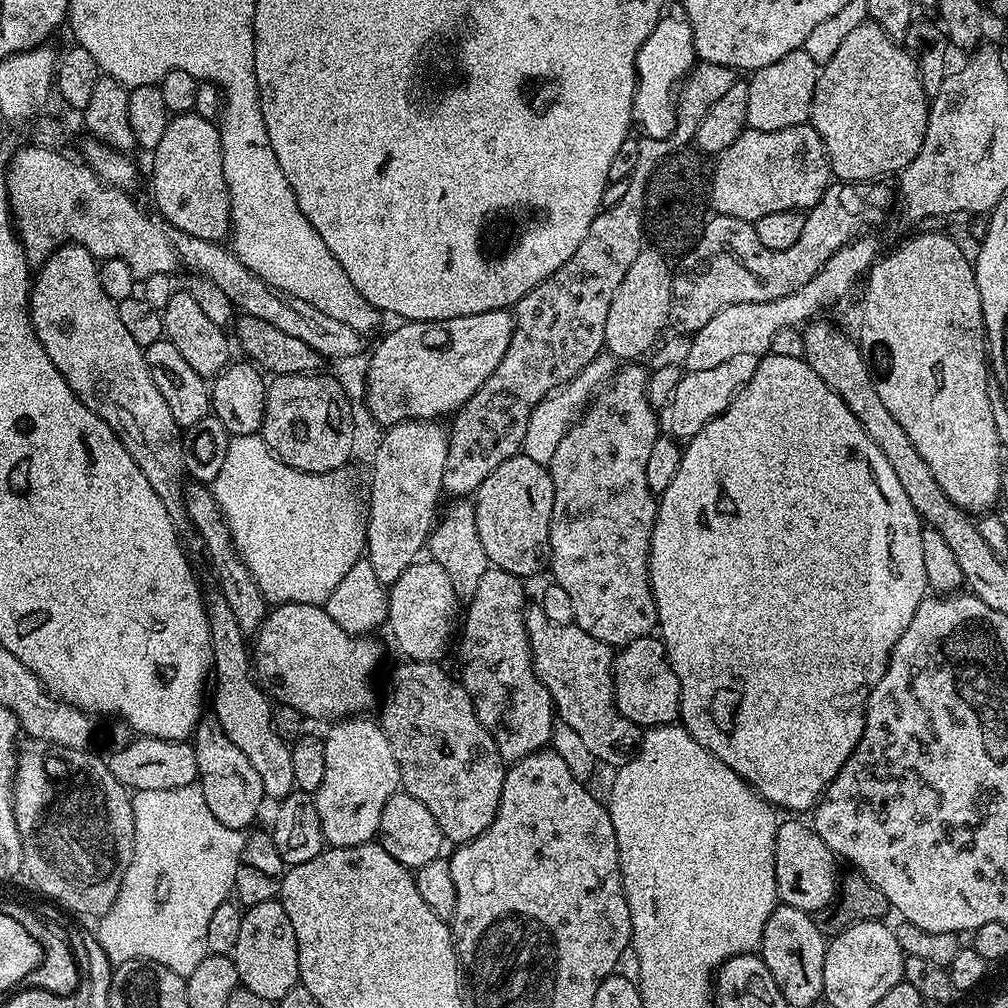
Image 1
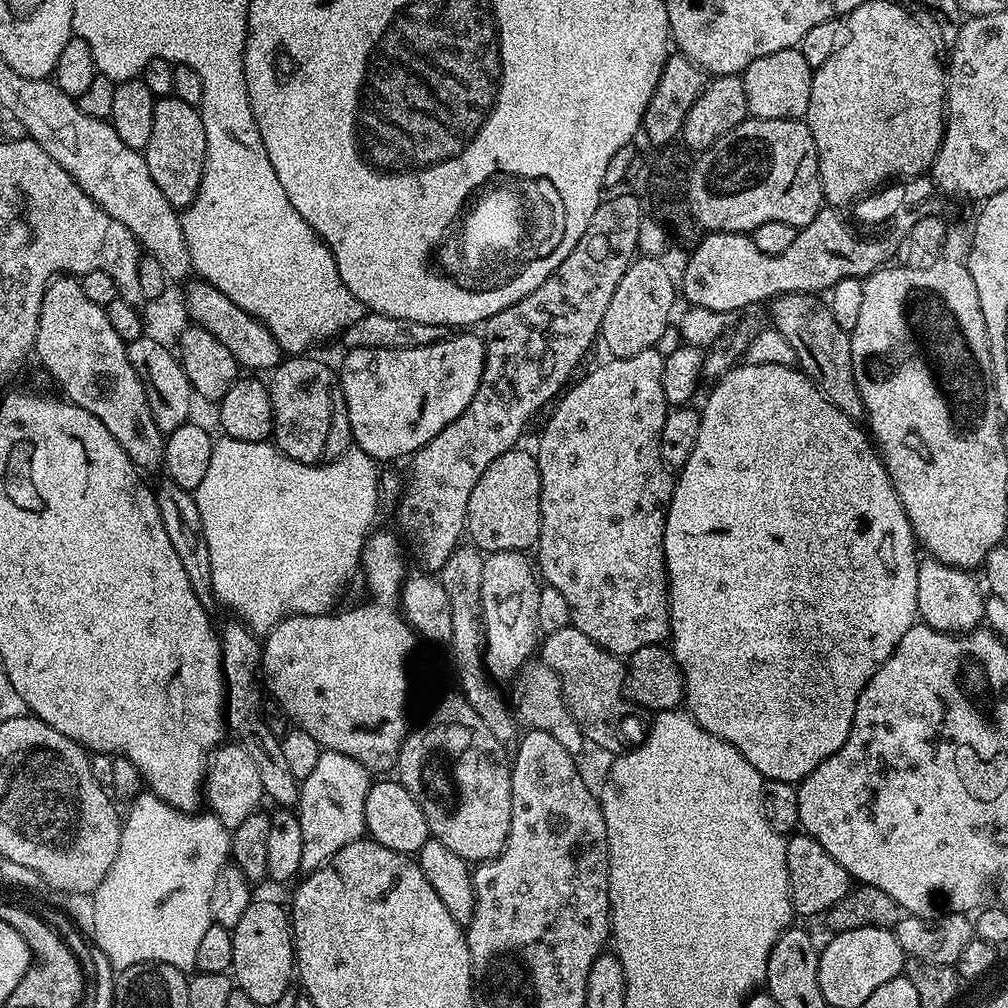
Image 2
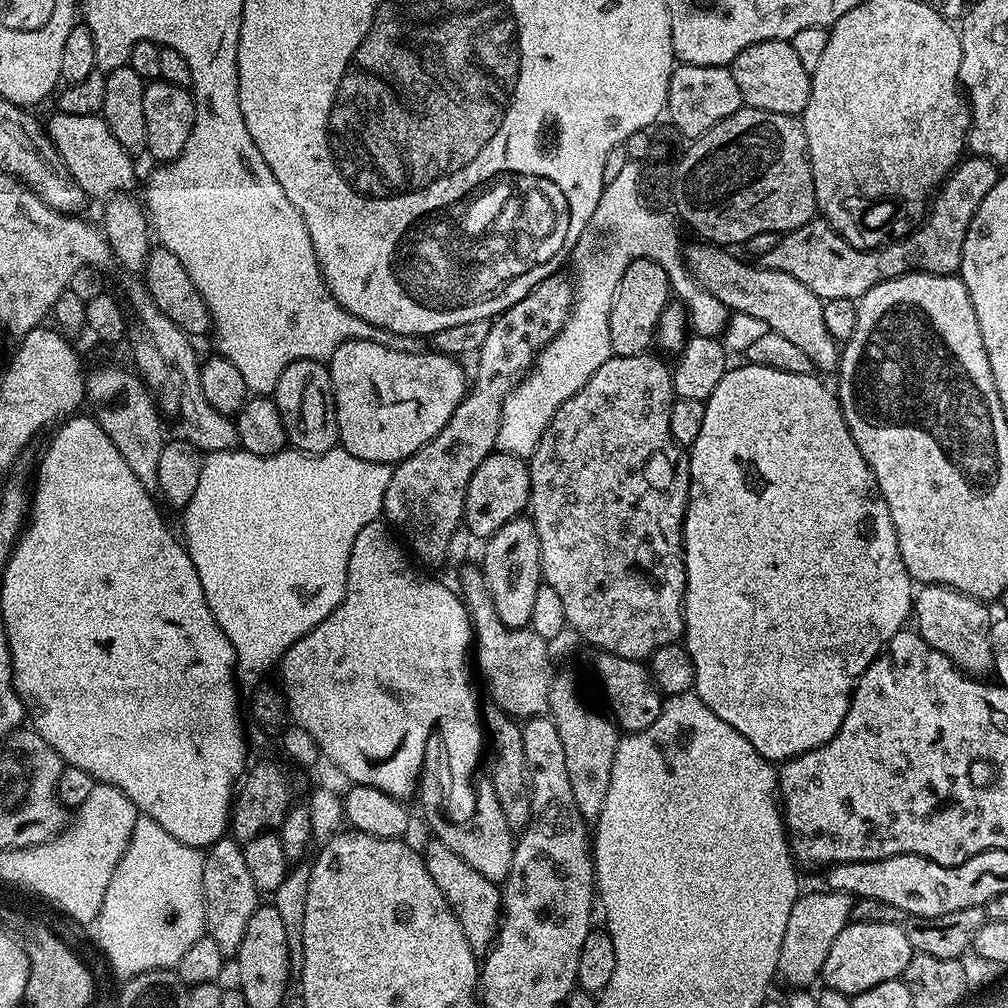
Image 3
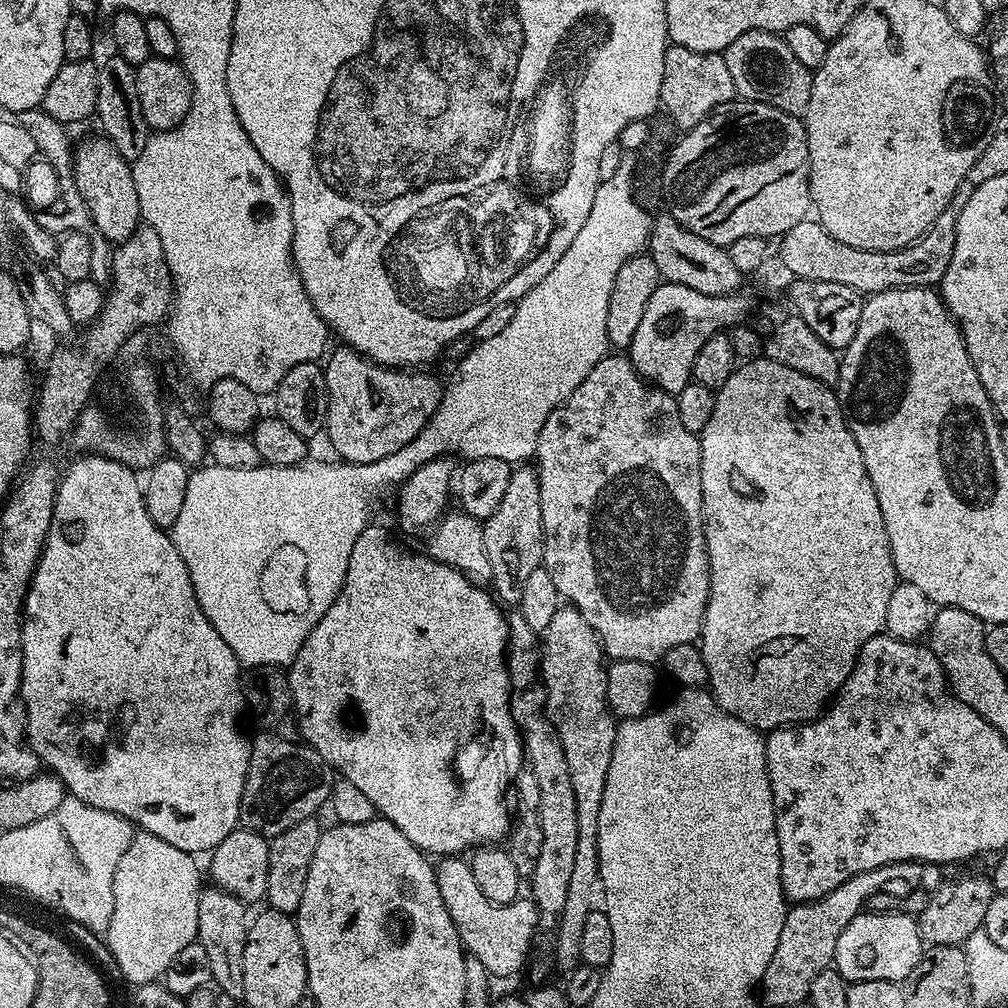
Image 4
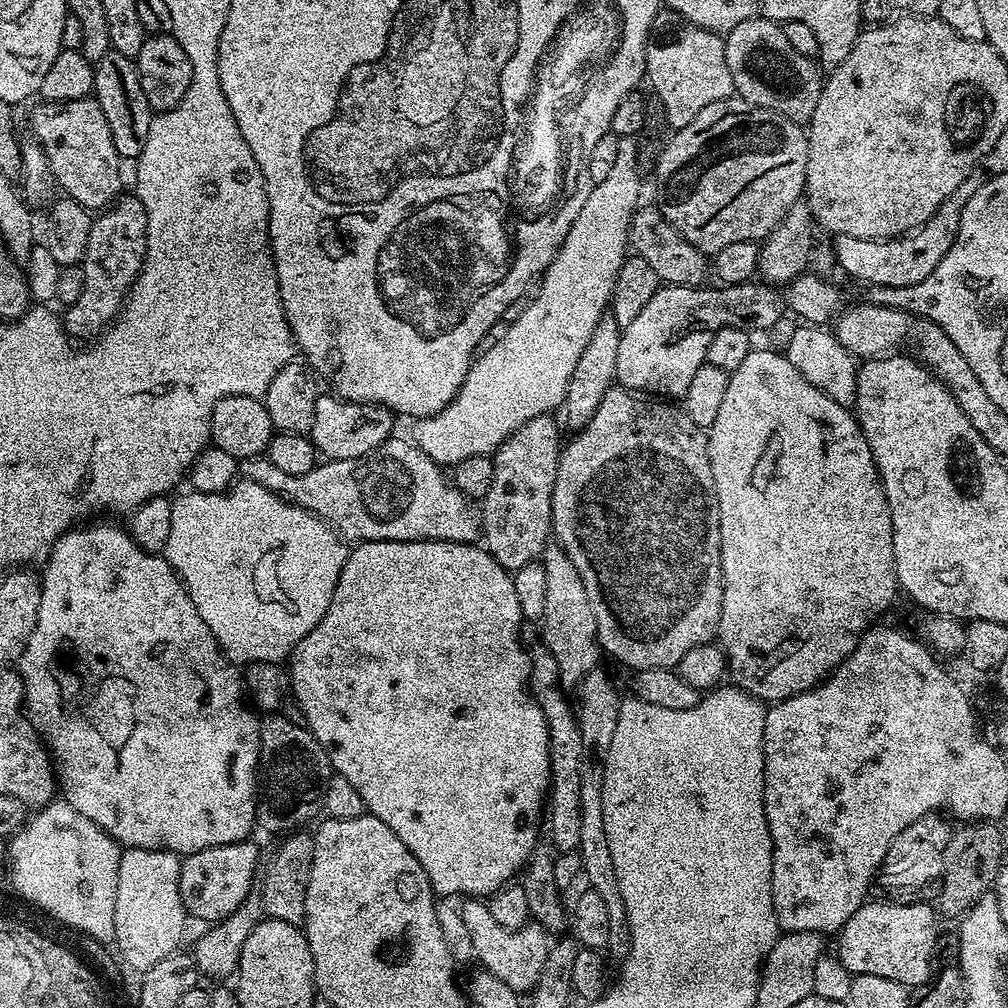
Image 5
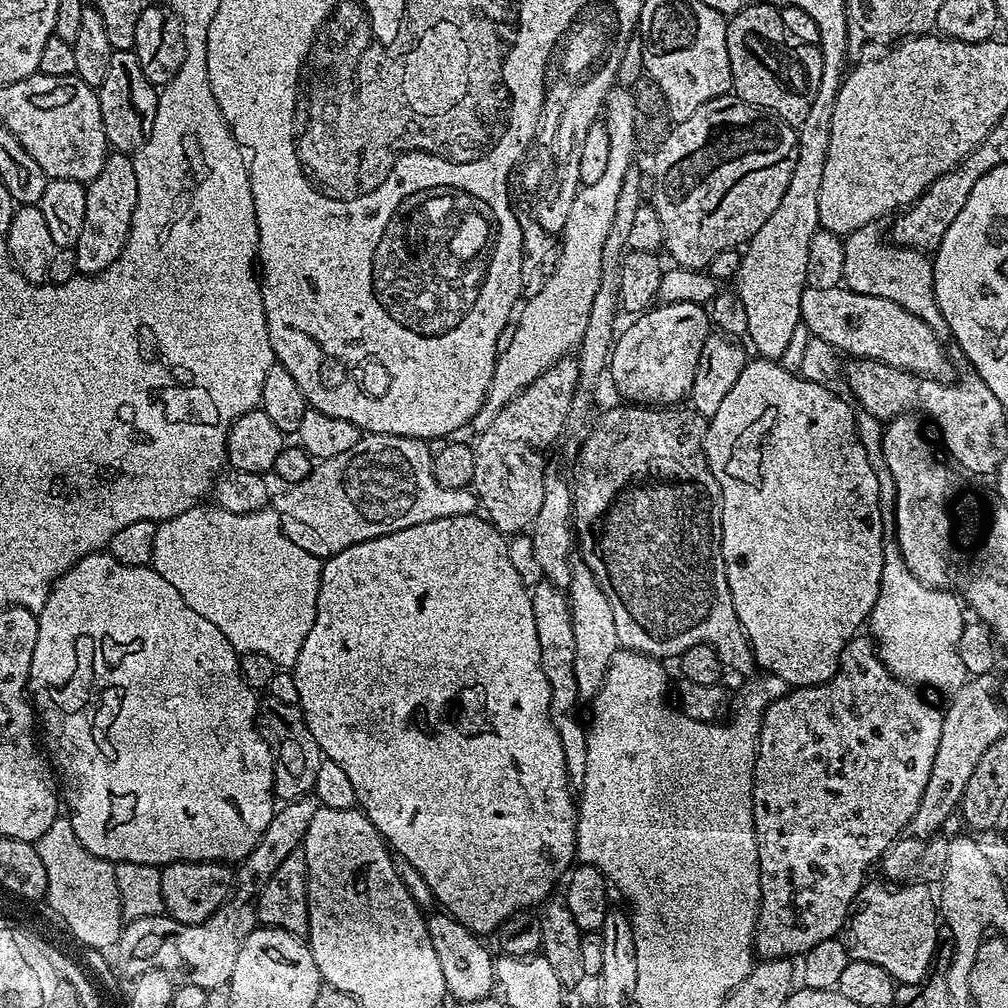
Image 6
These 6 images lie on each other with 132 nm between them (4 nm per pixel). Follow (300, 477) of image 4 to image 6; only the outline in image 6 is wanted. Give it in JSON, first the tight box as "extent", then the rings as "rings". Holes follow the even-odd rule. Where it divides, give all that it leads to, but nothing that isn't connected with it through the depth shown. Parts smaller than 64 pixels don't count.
{"extent":[150,83,638,669],"rings":[[[618,83],[612,85],[604,99],[602,123],[606,126],[606,134],[610,134],[610,158],[602,170],[602,178],[576,189],[576,197],[570,202],[570,214],[566,214],[562,229],[564,240],[562,236],[559,241],[556,273],[542,290],[538,290],[538,294],[527,297],[525,308],[523,305],[519,309],[511,329],[512,341],[499,349],[488,397],[474,419],[477,429],[486,427],[523,388],[534,382],[534,378],[565,359],[566,354],[571,353],[568,351],[579,345],[586,330],[590,306],[594,303],[594,294],[598,294],[598,282],[602,278],[602,246],[606,246],[606,234],[610,234],[610,222],[614,222],[614,210],[618,210],[618,190],[622,190],[622,182],[633,167],[632,151],[636,148],[638,125],[634,98],[627,87]],[[215,506],[203,507],[191,508],[156,524],[150,567],[162,574],[162,578],[166,578],[178,594],[182,594],[190,610],[214,622],[214,626],[226,634],[226,642],[230,642],[237,653],[266,654],[266,658],[273,660],[281,669],[291,669],[298,658],[298,650],[302,650],[302,642],[306,642],[306,634],[310,634],[310,626],[314,626],[321,557],[306,554],[302,546],[294,546],[294,542],[286,538],[280,525],[281,519],[275,511],[230,514],[230,510]]]}

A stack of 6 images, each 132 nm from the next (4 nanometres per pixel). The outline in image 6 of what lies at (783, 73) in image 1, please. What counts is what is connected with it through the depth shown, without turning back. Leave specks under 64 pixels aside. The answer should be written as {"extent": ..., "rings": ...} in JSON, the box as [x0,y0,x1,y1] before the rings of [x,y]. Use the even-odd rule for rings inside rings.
{"extent":[726,2,824,126],"rings":[[[753,2],[728,20],[726,46],[732,71],[732,87],[741,100],[762,108],[788,124],[799,126],[810,110],[822,82],[824,59],[819,47],[804,44],[782,22],[780,9],[770,2]]]}

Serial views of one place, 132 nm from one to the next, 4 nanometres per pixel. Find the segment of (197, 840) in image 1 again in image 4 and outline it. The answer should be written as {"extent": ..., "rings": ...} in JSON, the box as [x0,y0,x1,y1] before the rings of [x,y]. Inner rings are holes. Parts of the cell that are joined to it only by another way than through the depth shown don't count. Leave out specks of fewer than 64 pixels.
{"extent":[106,830,202,986],"rings":[[[143,830],[133,835],[130,846],[122,854],[114,873],[114,918],[110,918],[106,939],[121,974],[132,986],[159,981],[178,953],[197,939],[202,868],[196,865],[196,860],[193,853],[178,850],[178,846],[170,846],[170,842],[162,842],[162,838]]]}

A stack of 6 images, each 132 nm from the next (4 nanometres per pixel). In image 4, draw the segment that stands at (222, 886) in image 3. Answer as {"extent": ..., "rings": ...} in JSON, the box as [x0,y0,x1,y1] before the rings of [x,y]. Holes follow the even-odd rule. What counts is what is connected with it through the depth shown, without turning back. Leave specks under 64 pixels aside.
{"extent":[198,886,248,999],"rings":[[[208,886],[201,889],[198,904],[199,930],[198,942],[205,947],[209,955],[212,981],[215,987],[225,996],[241,999],[244,994],[243,955],[248,937],[248,917],[243,901],[221,888]]]}

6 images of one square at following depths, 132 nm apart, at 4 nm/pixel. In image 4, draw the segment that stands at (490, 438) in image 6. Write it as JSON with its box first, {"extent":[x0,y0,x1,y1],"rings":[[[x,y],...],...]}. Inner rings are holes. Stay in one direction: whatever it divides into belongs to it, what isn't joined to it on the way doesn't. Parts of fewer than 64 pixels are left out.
{"extent":[483,467,544,606],"rings":[[[513,467],[510,483],[506,486],[506,494],[498,510],[494,510],[494,514],[490,514],[490,518],[483,521],[483,525],[486,554],[490,557],[490,570],[492,571],[491,587],[505,605],[506,603],[512,606],[519,605],[522,598],[522,586],[526,578],[544,562],[540,479],[535,467]]]}

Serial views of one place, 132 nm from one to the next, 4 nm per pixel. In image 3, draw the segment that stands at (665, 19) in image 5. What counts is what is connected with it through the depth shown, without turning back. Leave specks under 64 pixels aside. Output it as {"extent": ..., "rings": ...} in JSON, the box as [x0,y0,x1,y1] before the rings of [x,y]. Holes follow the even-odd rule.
{"extent":[666,63,744,138],"rings":[[[677,63],[672,70],[668,87],[668,106],[666,116],[671,127],[680,131],[685,138],[695,138],[706,134],[722,118],[730,118],[744,104],[742,94],[738,90],[738,82],[734,82],[734,74],[728,66],[694,66]]]}

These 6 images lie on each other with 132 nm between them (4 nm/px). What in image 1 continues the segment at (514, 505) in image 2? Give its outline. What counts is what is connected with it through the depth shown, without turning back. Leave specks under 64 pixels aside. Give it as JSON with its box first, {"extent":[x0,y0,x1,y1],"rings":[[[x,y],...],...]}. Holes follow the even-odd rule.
{"extent":[474,454,554,578],"rings":[[[517,454],[506,458],[490,478],[477,486],[474,507],[478,522],[478,538],[482,538],[482,550],[493,568],[501,568],[521,578],[529,578],[535,572],[545,571],[550,560],[550,518],[554,514],[554,482],[545,465],[534,462],[534,458]]]}

